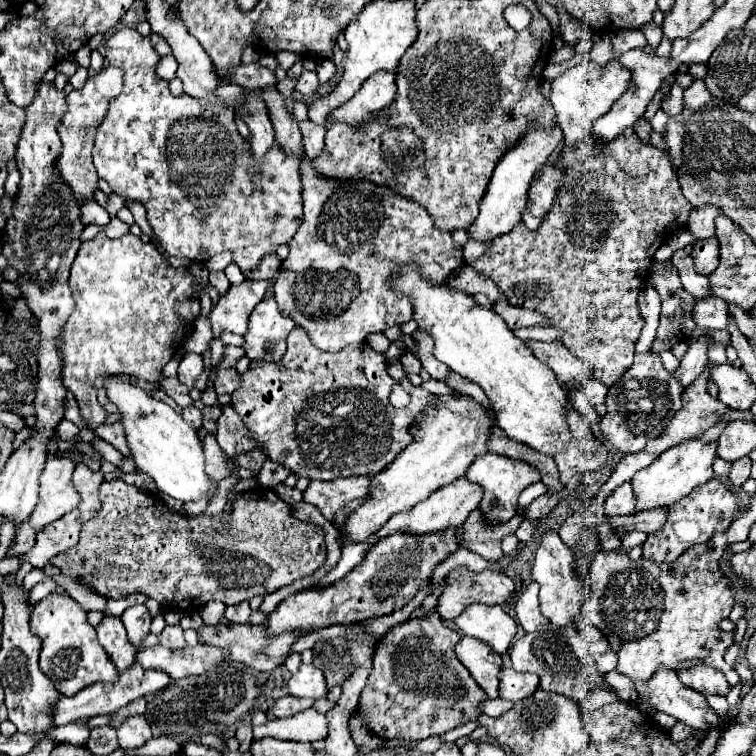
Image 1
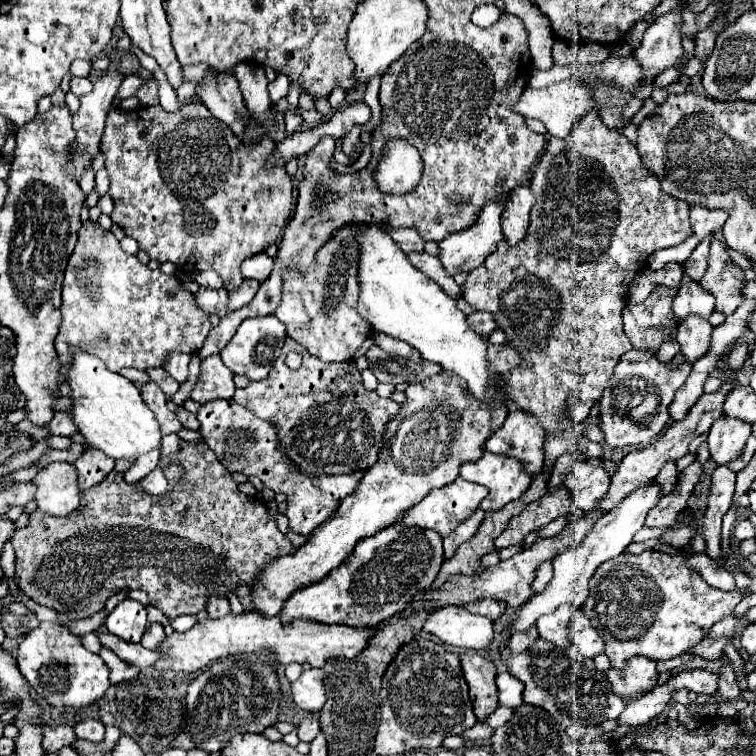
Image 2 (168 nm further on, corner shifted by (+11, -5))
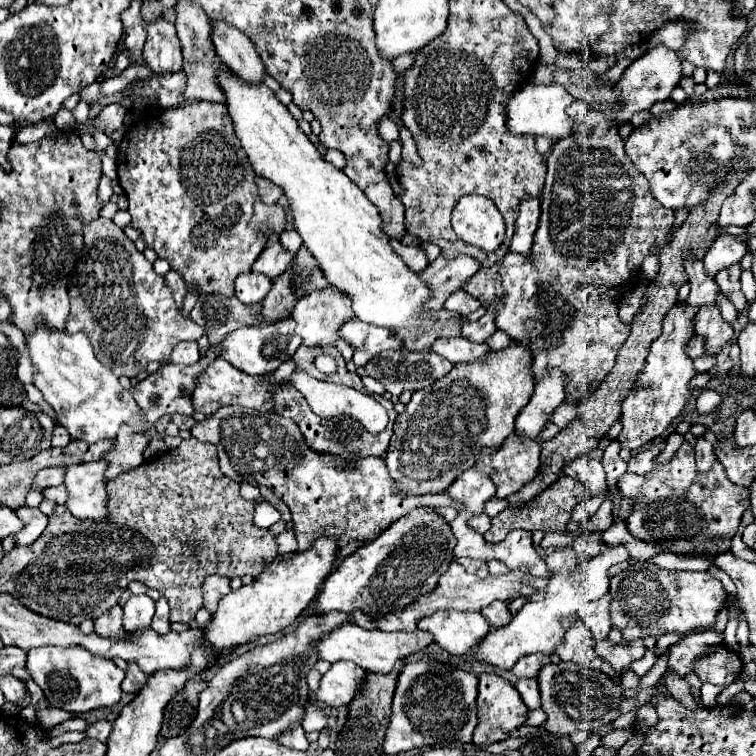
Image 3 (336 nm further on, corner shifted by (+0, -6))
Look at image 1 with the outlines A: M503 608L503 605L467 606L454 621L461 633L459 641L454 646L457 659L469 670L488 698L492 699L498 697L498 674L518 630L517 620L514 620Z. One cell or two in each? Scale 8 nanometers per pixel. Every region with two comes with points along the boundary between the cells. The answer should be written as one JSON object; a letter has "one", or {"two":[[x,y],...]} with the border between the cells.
{"A":{"two":[[461,634],[472,635],[480,639],[503,658]]}}

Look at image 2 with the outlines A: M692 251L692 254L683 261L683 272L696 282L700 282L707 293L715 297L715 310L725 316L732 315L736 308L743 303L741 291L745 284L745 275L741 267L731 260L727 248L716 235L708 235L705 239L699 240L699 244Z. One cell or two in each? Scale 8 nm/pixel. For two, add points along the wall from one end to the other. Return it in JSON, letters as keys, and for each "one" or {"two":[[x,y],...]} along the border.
{"A":{"two":[[714,235],[707,256],[707,266],[699,281]]}}

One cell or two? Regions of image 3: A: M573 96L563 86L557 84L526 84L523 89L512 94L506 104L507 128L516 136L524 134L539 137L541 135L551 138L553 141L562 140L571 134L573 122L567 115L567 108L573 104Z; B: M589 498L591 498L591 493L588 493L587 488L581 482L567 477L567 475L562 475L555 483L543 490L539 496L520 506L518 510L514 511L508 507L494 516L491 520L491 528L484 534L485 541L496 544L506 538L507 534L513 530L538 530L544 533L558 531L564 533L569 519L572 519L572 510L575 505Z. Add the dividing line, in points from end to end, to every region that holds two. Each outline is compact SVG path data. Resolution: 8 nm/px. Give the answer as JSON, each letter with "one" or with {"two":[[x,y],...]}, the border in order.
{"A":"one","B":"one"}

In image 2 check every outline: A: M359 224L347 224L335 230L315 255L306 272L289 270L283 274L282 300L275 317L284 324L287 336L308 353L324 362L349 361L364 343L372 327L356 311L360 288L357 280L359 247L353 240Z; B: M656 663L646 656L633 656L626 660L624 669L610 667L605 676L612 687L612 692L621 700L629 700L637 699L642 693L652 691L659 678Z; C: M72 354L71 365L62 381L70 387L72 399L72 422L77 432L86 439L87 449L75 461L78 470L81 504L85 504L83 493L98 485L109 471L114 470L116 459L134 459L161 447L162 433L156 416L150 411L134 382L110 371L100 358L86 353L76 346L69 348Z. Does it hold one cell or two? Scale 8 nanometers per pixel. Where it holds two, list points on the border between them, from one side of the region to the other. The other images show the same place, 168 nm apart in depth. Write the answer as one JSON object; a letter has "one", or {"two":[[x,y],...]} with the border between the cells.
{"A":"one","B":"one","C":{"two":[[87,446],[90,445],[98,448],[115,459]]}}

